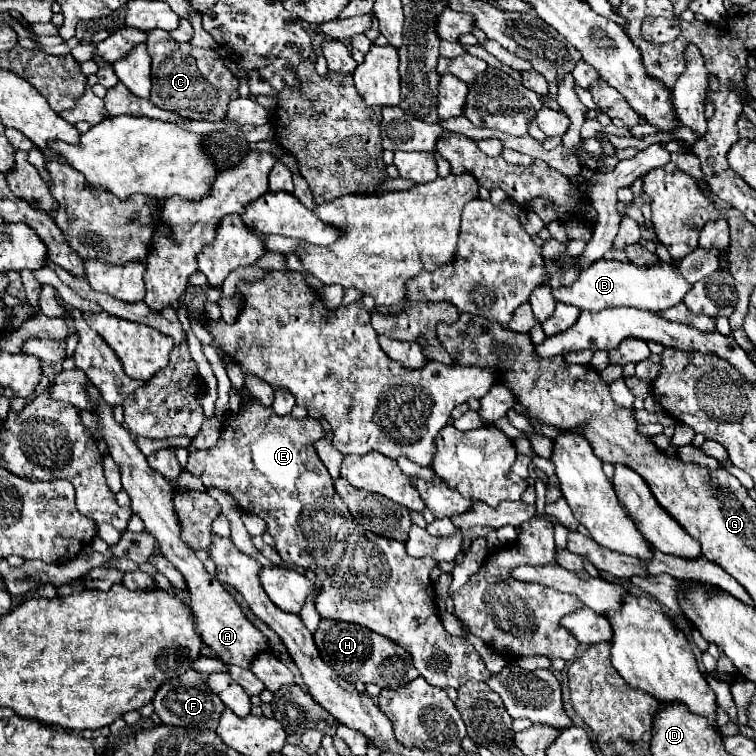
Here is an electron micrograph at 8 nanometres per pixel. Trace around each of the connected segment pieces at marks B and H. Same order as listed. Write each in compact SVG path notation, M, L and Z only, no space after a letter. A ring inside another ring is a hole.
M598 259L590 263L590 267L582 269L578 281L572 287L560 287L558 291L552 291L552 295L556 301L574 305L580 311L590 311L590 313L598 313L608 307L636 307L660 313L680 303L688 291L690 283L680 275L676 261L672 263L656 261L650 265L636 265L632 261Z
M320 619L314 643L316 643L324 663L330 665L334 669L334 673L338 677L346 679L348 683L362 681L362 683L376 683L378 687L396 689L418 677L418 671L412 665L410 655L402 647L398 647L390 639L386 639L366 627L360 627L360 625Z

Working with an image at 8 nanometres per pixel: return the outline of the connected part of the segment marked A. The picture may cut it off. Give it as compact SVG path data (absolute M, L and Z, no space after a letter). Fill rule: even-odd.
M90 385L88 395L90 395L92 403L98 403L98 411L96 411L96 415L100 417L98 433L106 441L112 459L120 465L122 487L126 489L126 493L132 499L132 505L130 505L132 513L138 515L144 521L146 531L156 539L156 543L160 547L160 553L186 579L186 589L190 593L190 607L192 607L194 617L196 617L196 629L198 629L198 633L202 635L202 641L208 647L208 649L202 649L202 655L220 659L220 661L224 661L228 665L238 665L238 667L248 669L252 659L254 659L254 655L260 655L262 651L270 651L268 639L246 619L244 611L234 601L234 597L224 589L224 585L204 569L204 565L196 557L194 549L186 541L182 541L182 537L180 537L180 531L182 531L180 529L180 521L178 521L178 515L174 511L174 489L172 489L170 481L162 479L162 475L158 475L156 471L152 471L146 465L146 457L138 449L138 445L132 439L130 431L126 431L126 427L122 427L122 425L118 425L114 421L112 407L102 401L98 389Z

